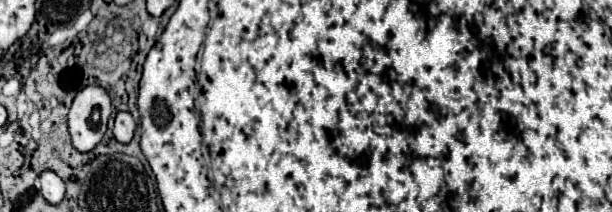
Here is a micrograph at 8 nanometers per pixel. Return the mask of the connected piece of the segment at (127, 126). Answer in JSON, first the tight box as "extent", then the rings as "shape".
{"extent":[114,112,136,144],"shape":[[[118,112],[116,122],[114,122],[114,138],[122,144],[128,144],[134,136],[134,130],[136,130],[136,124],[134,124],[132,114],[130,112]]]}

